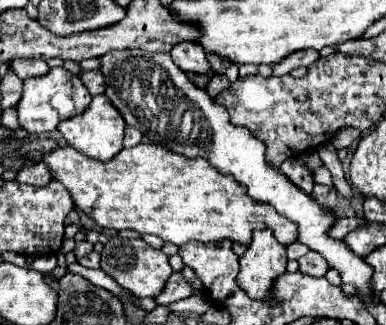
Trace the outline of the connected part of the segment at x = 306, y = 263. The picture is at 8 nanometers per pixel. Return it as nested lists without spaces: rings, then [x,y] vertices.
[[[308,251],[304,257],[298,259],[298,263],[300,263],[300,271],[312,277],[324,277],[328,271],[326,259],[316,251]]]

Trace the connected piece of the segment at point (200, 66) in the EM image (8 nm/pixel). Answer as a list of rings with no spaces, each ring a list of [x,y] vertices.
[[[188,41],[182,45],[176,45],[172,51],[172,61],[186,73],[200,73],[200,75],[216,75],[216,71],[206,61],[206,53],[200,45]]]

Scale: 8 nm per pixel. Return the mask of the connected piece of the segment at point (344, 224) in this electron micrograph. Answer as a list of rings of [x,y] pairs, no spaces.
[[[352,217],[352,219],[338,219],[338,221],[330,227],[328,233],[330,233],[332,239],[342,239],[342,237],[346,237],[346,233],[354,231],[360,223],[362,223],[362,219],[358,219],[358,217]]]

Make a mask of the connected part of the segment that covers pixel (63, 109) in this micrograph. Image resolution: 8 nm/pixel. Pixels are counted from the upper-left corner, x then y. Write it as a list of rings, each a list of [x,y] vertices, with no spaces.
[[[56,67],[56,69],[50,69],[42,77],[32,77],[32,79],[24,81],[22,99],[20,99],[18,107],[16,107],[16,111],[18,111],[18,123],[28,133],[54,131],[60,121],[76,117],[78,113],[86,111],[86,107],[90,105],[90,101],[92,101],[92,95],[82,85],[80,77],[72,75],[64,67]]]

